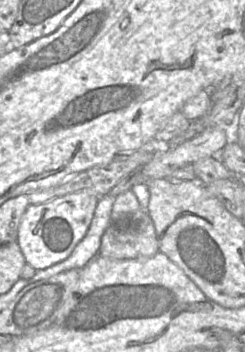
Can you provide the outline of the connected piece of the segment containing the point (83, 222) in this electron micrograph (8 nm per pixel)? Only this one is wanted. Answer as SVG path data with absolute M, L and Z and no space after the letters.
M79 191L30 205L21 218L17 237L26 263L38 270L67 259L86 235L99 198L95 192Z

